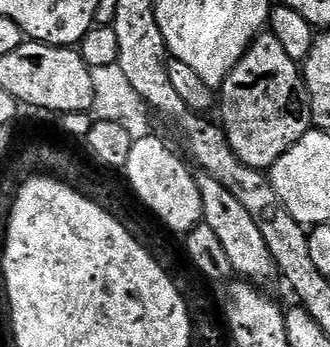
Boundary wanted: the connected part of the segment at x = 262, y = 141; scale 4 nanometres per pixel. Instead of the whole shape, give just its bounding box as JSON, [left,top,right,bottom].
[219,30,314,170]

